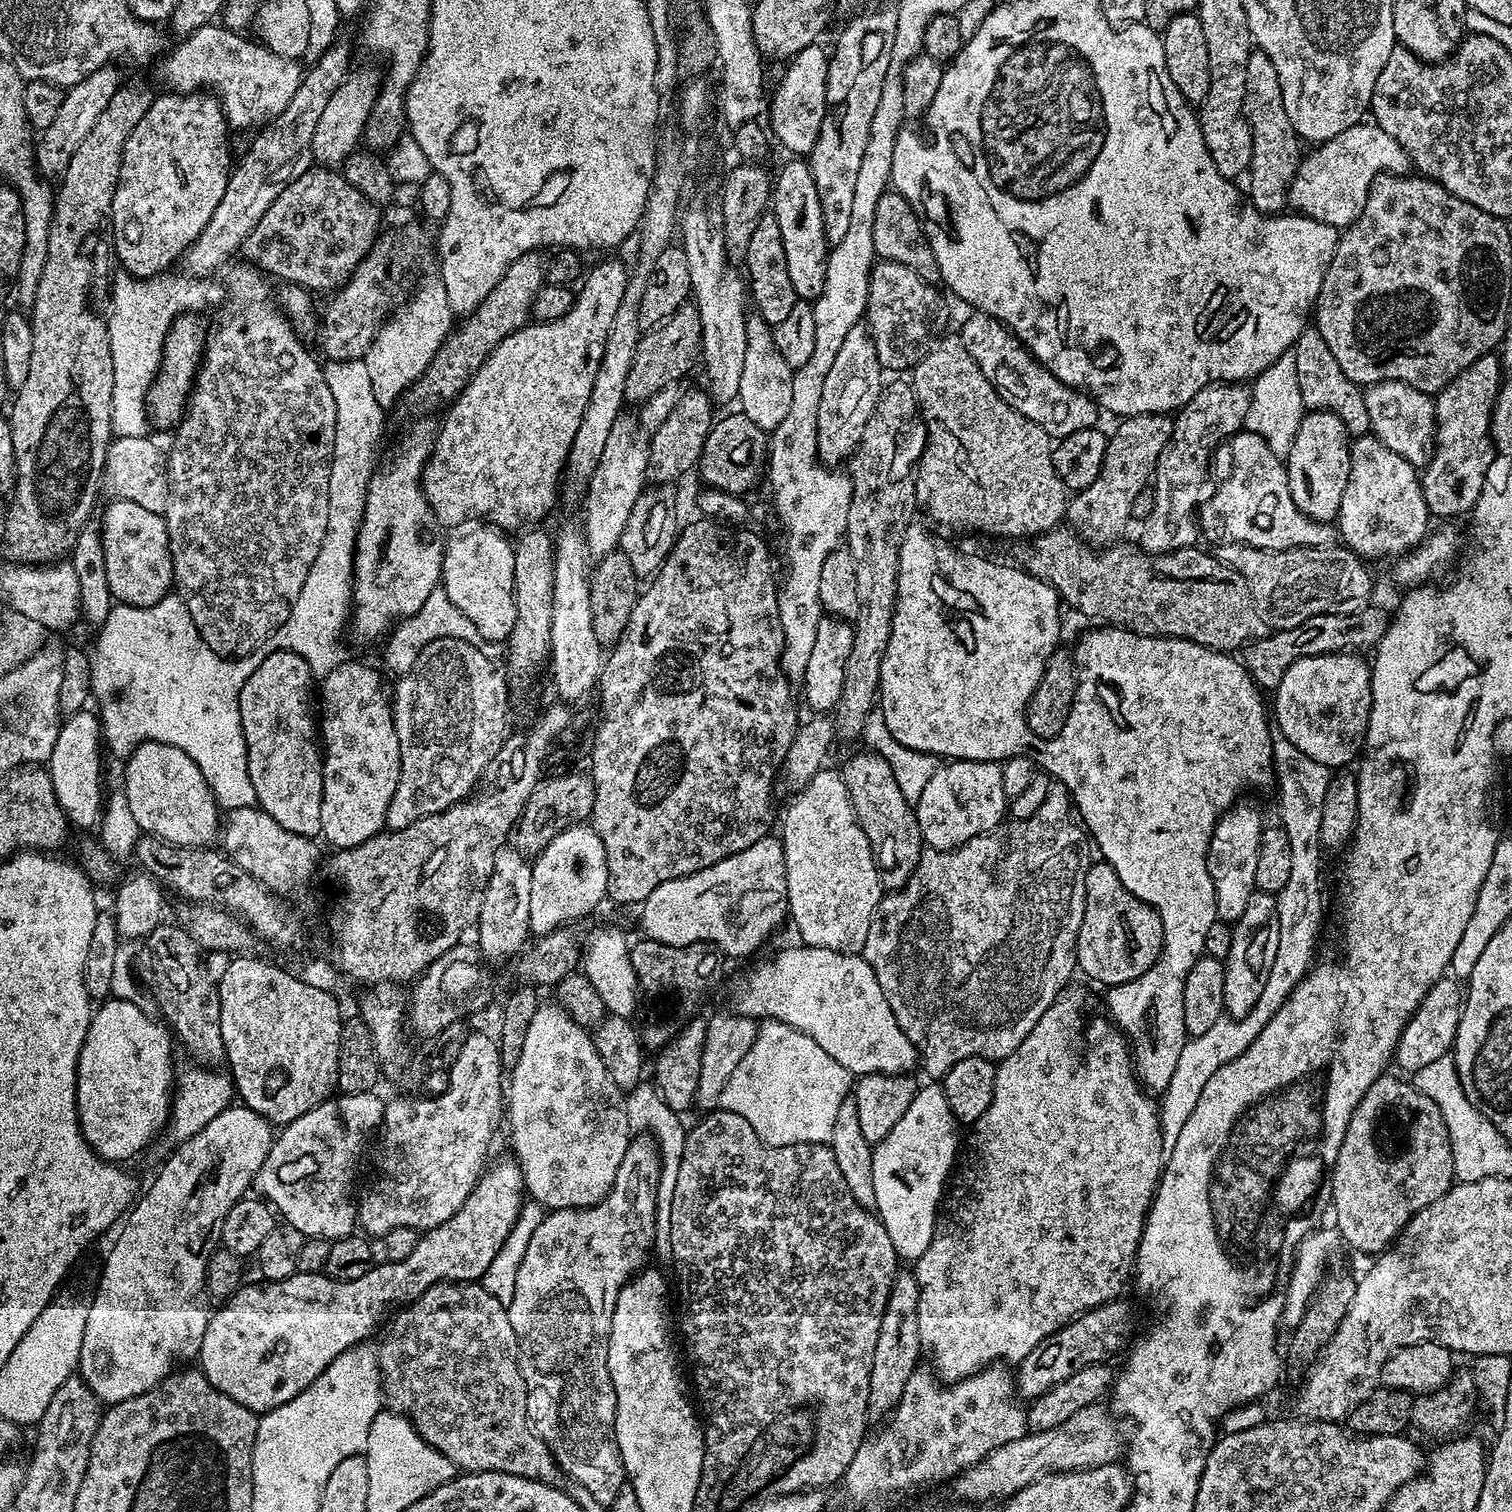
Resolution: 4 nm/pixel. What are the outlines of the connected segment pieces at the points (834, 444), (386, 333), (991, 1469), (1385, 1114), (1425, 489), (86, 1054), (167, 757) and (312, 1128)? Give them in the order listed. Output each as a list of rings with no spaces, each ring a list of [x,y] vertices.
[[[863,323],[856,324],[846,334],[846,342],[842,342],[838,354],[834,354],[834,366],[830,366],[830,374],[822,382],[822,398],[816,407],[816,449],[822,464],[838,466],[859,448],[866,422],[870,422],[882,391],[880,375],[882,369],[872,333]]]
[[[432,274],[429,280],[417,286],[412,300],[406,301],[400,309],[397,307],[380,326],[362,359],[370,372],[371,389],[382,409],[391,409],[391,404],[420,380],[453,329],[452,319],[454,313],[446,298],[446,286],[439,275]]]
[[[1097,1402],[1085,1406],[1082,1410],[1075,1411],[1060,1426],[1041,1432],[1029,1431],[1027,1436],[1014,1442],[1006,1442],[1006,1446],[998,1446],[998,1450],[965,1469],[951,1481],[953,1490],[960,1495],[957,1497],[964,1502],[996,1499],[999,1501],[1030,1486],[1038,1478],[1047,1476],[1049,1472],[1077,1472],[1083,1468],[1097,1468],[1117,1463],[1125,1451],[1126,1444],[1123,1439],[1120,1441],[1117,1417],[1102,1405],[1103,1403]]]
[[[1391,1074],[1379,1076],[1370,1086],[1370,1090],[1366,1090],[1362,1102],[1358,1102],[1358,1106],[1346,1126],[1346,1138],[1342,1138],[1342,1146],[1338,1150],[1338,1158],[1330,1165],[1332,1208],[1336,1211],[1334,1227],[1340,1231],[1343,1243],[1347,1247],[1352,1247],[1356,1252],[1372,1252],[1371,1254],[1383,1252],[1385,1248],[1389,1247],[1399,1237],[1415,1212],[1422,1211],[1426,1206],[1433,1204],[1438,1198],[1445,1196],[1451,1190],[1456,1180],[1452,1147],[1450,1146],[1450,1138],[1446,1130],[1446,1122],[1442,1118],[1442,1110],[1438,1110],[1438,1106],[1434,1106],[1434,1102],[1430,1102],[1430,1098],[1426,1098],[1426,1094],[1422,1094],[1407,1079],[1401,1078],[1399,1075],[1396,1076],[1391,1076]]]
[[[1489,354],[1478,358],[1478,362],[1474,362],[1470,366],[1466,366],[1466,370],[1462,370],[1462,374],[1458,374],[1445,386],[1441,392],[1435,393],[1434,403],[1436,405],[1436,447],[1432,450],[1432,456],[1427,464],[1423,465],[1420,485],[1422,486],[1422,494],[1426,498],[1426,506],[1429,513],[1433,517],[1436,516],[1460,516],[1471,513],[1473,506],[1478,502],[1478,494],[1482,494],[1482,482],[1486,482],[1486,470],[1490,470],[1494,449],[1492,446],[1492,412],[1496,409],[1496,396],[1500,392],[1500,381],[1502,379],[1502,365],[1500,357],[1496,354]]]
[[[109,998],[99,1005],[92,1013],[92,1020],[88,1024],[86,1030],[86,1038],[82,1042],[82,1050],[78,1058],[78,1066],[76,1067],[76,1113],[78,1114],[78,1122],[82,1134],[86,1138],[86,1142],[92,1147],[103,1160],[111,1160],[113,1162],[128,1162],[131,1156],[136,1156],[160,1131],[165,1131],[166,1125],[170,1120],[170,1109],[174,1101],[174,1072],[172,1076],[172,1044],[173,1037],[166,1036],[163,1033],[154,1031],[154,1025],[150,1023],[152,1018],[147,1011],[139,1011],[134,1017],[126,1016],[128,1004],[126,1001]]]
[[[143,740],[123,761],[124,784],[122,790],[130,802],[130,811],[140,827],[141,833],[155,836],[165,844],[175,844],[177,848],[195,848],[203,845],[207,836],[217,835],[222,824],[222,812],[216,803],[210,786],[204,780],[202,770],[178,746],[163,744],[154,740]]]
[[[375,1091],[333,1095],[314,1106],[314,1110],[302,1114],[302,1118],[283,1125],[281,1132],[284,1133],[281,1136],[279,1133],[272,1141],[266,1162],[262,1162],[256,1174],[255,1191],[261,1192],[257,1193],[279,1213],[283,1223],[300,1231],[305,1238],[320,1237],[333,1242],[353,1235],[355,1228],[352,1227],[355,1224],[357,1227],[358,1208],[354,1196],[352,1200],[350,1169],[359,1162],[360,1147],[367,1142],[368,1135],[381,1127],[385,1101],[379,1100],[376,1095]]]

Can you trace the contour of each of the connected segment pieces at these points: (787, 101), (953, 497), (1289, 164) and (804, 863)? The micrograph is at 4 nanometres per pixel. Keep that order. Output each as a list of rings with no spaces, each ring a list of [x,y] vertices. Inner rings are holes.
[[[816,42],[810,44],[787,61],[788,69],[785,70],[784,77],[781,78],[780,85],[776,88],[776,93],[773,96],[771,93],[770,103],[766,108],[766,116],[772,119],[770,132],[775,143],[777,140],[786,151],[792,152],[788,154],[796,158],[807,157],[808,153],[814,150],[814,142],[818,138],[822,122],[826,119],[826,109],[829,107],[826,94],[829,53],[827,51],[823,52],[819,46],[820,44]]]
[[[959,335],[941,336],[926,358],[911,369],[910,383],[928,426],[928,444],[914,469],[916,499],[923,511],[925,508],[940,524],[981,532],[984,536],[1001,536],[1004,540],[1020,540],[1023,536],[1039,538],[1065,519],[1070,493],[1062,478],[1058,478],[1052,461],[1054,440],[1003,400],[975,364]]]
[[[1244,112],[1250,122],[1254,138],[1254,154],[1250,175],[1247,177],[1247,195],[1250,203],[1265,214],[1280,214],[1288,204],[1288,188],[1294,182],[1302,159],[1302,141],[1294,126],[1290,126],[1290,114],[1286,112]]]
[[[831,766],[820,769],[805,788],[795,793],[792,805],[784,812],[784,857],[790,920],[796,923],[800,936],[809,948],[825,948],[835,952],[860,954],[864,951],[866,934],[870,934],[872,914],[882,892],[880,872],[872,859],[870,842],[854,814],[843,775]]]

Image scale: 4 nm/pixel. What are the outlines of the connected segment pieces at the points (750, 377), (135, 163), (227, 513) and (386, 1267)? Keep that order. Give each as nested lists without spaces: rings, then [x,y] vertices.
[[[759,314],[749,315],[747,319],[746,362],[743,363],[742,380],[738,385],[738,408],[756,426],[771,434],[780,425],[782,418],[790,414],[790,402],[794,398],[794,369],[779,352],[770,325]]]
[[[175,90],[165,91],[165,96],[157,95],[152,104],[142,114],[142,122],[134,126],[130,138],[126,138],[126,146],[122,154],[122,166],[120,167],[120,177],[114,190],[114,202],[112,203],[112,231],[110,233],[111,243],[114,245],[114,256],[120,259],[119,267],[128,275],[134,277],[159,276],[167,273],[168,268],[176,259],[178,261],[188,251],[188,248],[195,242],[206,224],[213,217],[214,210],[218,207],[218,202],[222,201],[223,194],[226,193],[227,182],[232,170],[230,164],[230,150],[228,148],[228,135],[230,129],[227,120],[224,119],[224,107],[216,99],[215,95],[209,94],[204,90],[194,92],[178,92]]]
[[[244,262],[229,278],[228,292],[232,301],[220,316],[220,325],[211,329],[204,346],[200,370],[192,385],[192,395],[184,407],[184,417],[176,425],[172,436],[172,449],[166,452],[168,462],[168,505],[163,510],[163,518],[168,531],[168,545],[172,555],[172,578],[175,591],[183,600],[198,634],[218,655],[225,658],[239,658],[259,649],[290,615],[291,607],[301,593],[302,584],[318,555],[319,546],[326,536],[327,488],[330,486],[331,450],[334,447],[335,406],[330,386],[324,381],[321,361],[316,361],[304,349],[305,341],[288,323],[283,311],[274,303],[274,296],[268,293],[269,281],[259,267]]]
[[[515,1159],[500,1160],[496,1165],[489,1167],[487,1171],[477,1180],[474,1190],[466,1198],[459,1210],[450,1218],[446,1218],[446,1222],[442,1222],[437,1228],[429,1228],[419,1237],[417,1244],[414,1246],[410,1254],[401,1261],[388,1260],[375,1266],[369,1267],[361,1276],[356,1279],[341,1279],[333,1275],[325,1274],[323,1271],[318,1272],[299,1272],[295,1271],[292,1276],[288,1276],[285,1280],[259,1282],[260,1284],[248,1284],[237,1288],[232,1296],[225,1299],[220,1309],[213,1311],[208,1318],[206,1326],[206,1334],[202,1338],[202,1346],[200,1347],[200,1355],[198,1357],[198,1367],[204,1373],[204,1377],[217,1388],[222,1394],[226,1394],[234,1402],[238,1402],[242,1406],[246,1406],[251,1412],[263,1414],[274,1410],[278,1406],[282,1406],[286,1402],[290,1402],[290,1398],[294,1398],[298,1394],[302,1394],[302,1390],[306,1390],[306,1386],[310,1386],[310,1382],[314,1382],[314,1378],[318,1378],[318,1374],[322,1374],[322,1370],[326,1370],[326,1366],[330,1366],[330,1362],[334,1362],[334,1358],[338,1358],[338,1354],[342,1354],[347,1348],[352,1348],[355,1344],[365,1343],[369,1339],[368,1335],[375,1330],[380,1324],[383,1316],[391,1317],[397,1310],[409,1305],[412,1301],[417,1300],[420,1295],[430,1286],[435,1284],[443,1284],[445,1282],[476,1282],[486,1274],[486,1266],[490,1266],[490,1262],[494,1262],[494,1254],[498,1254],[498,1250],[502,1250],[502,1246],[506,1242],[506,1238],[510,1234],[510,1230],[514,1230],[514,1224],[520,1214],[520,1207],[524,1205],[526,1199],[526,1189],[524,1186],[524,1175],[520,1173],[520,1166]]]

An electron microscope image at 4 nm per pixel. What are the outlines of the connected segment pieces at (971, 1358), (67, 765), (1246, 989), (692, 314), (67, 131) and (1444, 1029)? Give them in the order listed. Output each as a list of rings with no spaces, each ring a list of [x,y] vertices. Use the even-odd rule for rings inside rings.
[[[1068,986],[1056,997],[1049,1009],[1038,1019],[1013,1052],[996,1064],[996,1077],[992,1101],[986,1114],[994,1114],[994,1130],[970,1130],[978,1136],[1002,1136],[1002,1140],[967,1140],[962,1144],[958,1163],[950,1177],[950,1187],[942,1197],[942,1207],[936,1218],[934,1238],[926,1250],[914,1261],[914,1275],[920,1291],[918,1302],[918,1334],[926,1349],[932,1355],[935,1371],[944,1382],[965,1380],[976,1372],[997,1362],[1016,1366],[1036,1346],[1066,1327],[1079,1314],[1101,1307],[1108,1301],[1115,1301],[1124,1283],[1129,1283],[1134,1272],[1136,1251],[1142,1238],[1144,1219],[1152,1208],[1152,1198],[1160,1184],[1160,1173],[1166,1163],[1166,1149],[1162,1146],[1160,1133],[1160,1109],[1157,1101],[1142,1087],[1134,1067],[1130,1045],[1119,1031],[1111,1030],[1093,1048],[1084,1052],[1084,992]]]
[[[81,710],[71,717],[76,740],[59,739],[46,767],[54,782],[54,794],[60,808],[68,817],[69,825],[95,829],[102,812],[102,793],[100,794],[100,748],[102,752],[100,718],[95,711]]]
[[[1254,891],[1242,918],[1232,925],[1230,954],[1224,961],[1226,970],[1226,994],[1224,1011],[1230,1016],[1245,1016],[1254,1010],[1258,998],[1262,998],[1262,989],[1266,987],[1266,978],[1270,978],[1270,966],[1274,966],[1274,954],[1278,954],[1278,902],[1271,892]]]
[[[685,302],[667,320],[655,325],[641,335],[634,350],[634,362],[630,362],[630,374],[626,374],[625,401],[643,402],[658,393],[662,387],[677,383],[701,359],[703,322],[695,303]]]
[[[107,64],[99,67],[86,79],[65,91],[58,114],[54,117],[52,124],[43,129],[34,150],[34,162],[43,175],[51,176],[50,174],[54,174],[56,176],[63,173],[79,143],[86,138],[91,127],[94,126],[95,122],[98,122],[99,115],[106,110],[107,103],[117,93],[117,90],[122,87],[122,79],[120,80],[120,74],[116,66]]]
[[[1452,978],[1434,982],[1426,998],[1422,998],[1422,1002],[1408,1019],[1408,1025],[1402,1030],[1394,1053],[1395,1067],[1400,1067],[1401,1073],[1411,1074],[1422,1070],[1422,1066],[1430,1066],[1430,1062],[1435,1062],[1436,1059],[1449,1055],[1453,1051],[1462,1011],[1462,988],[1455,983],[1459,984]]]

